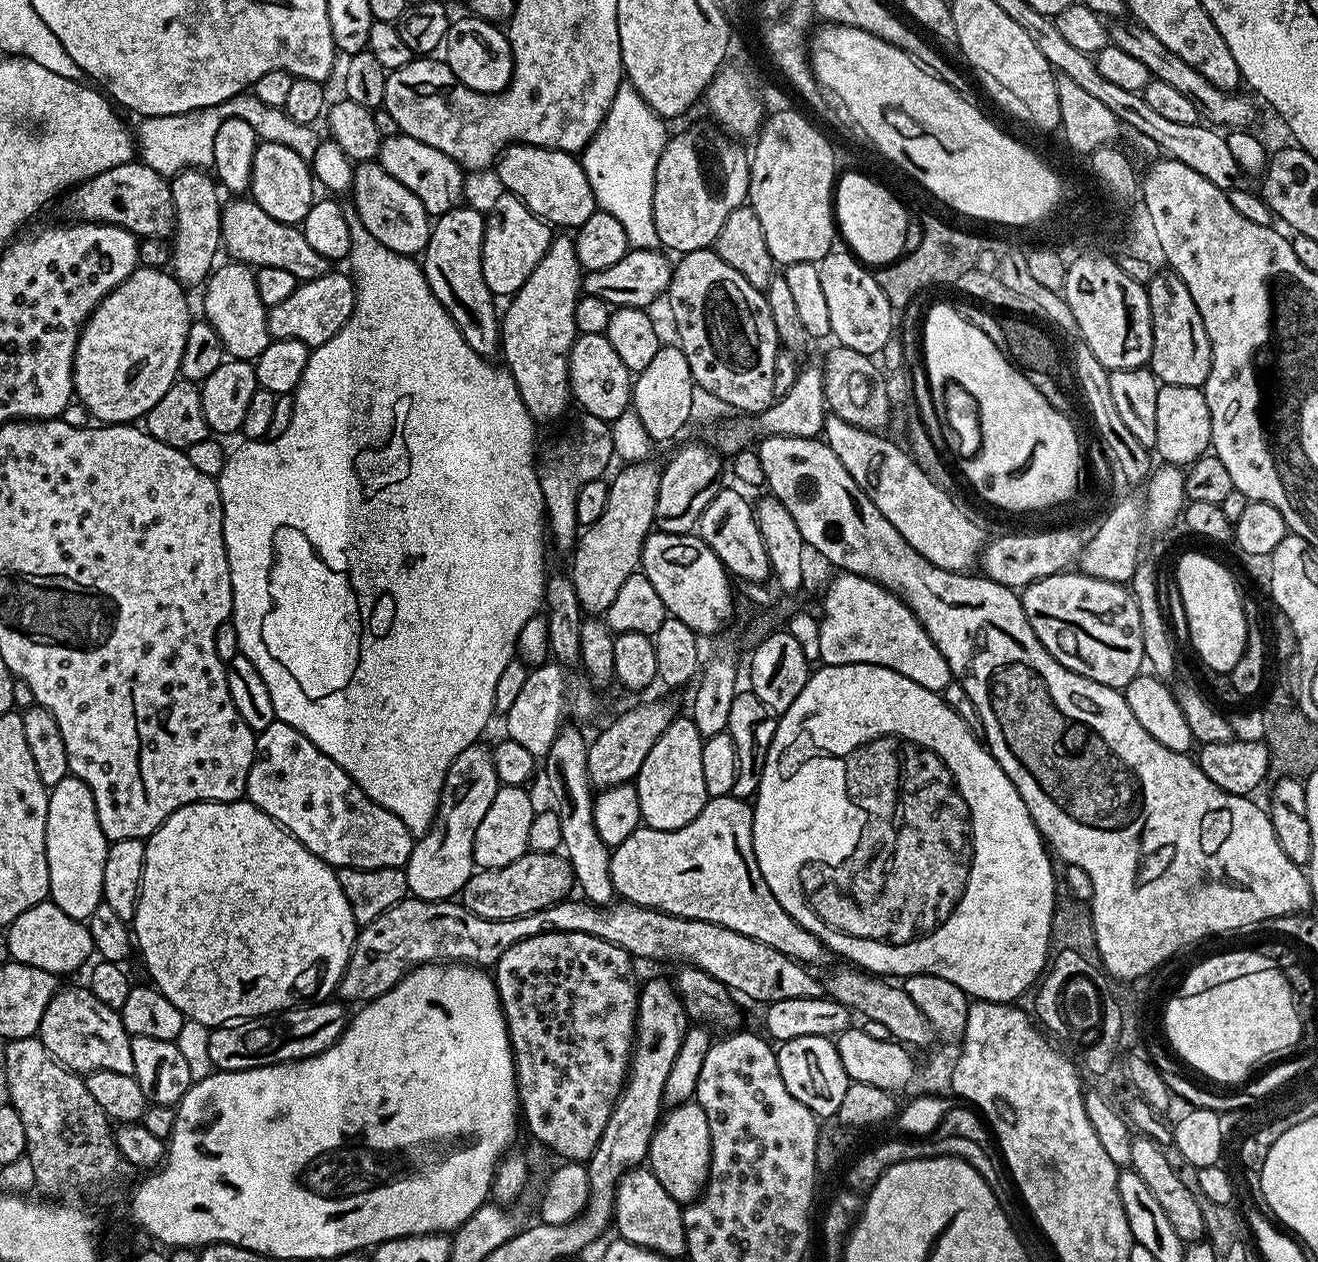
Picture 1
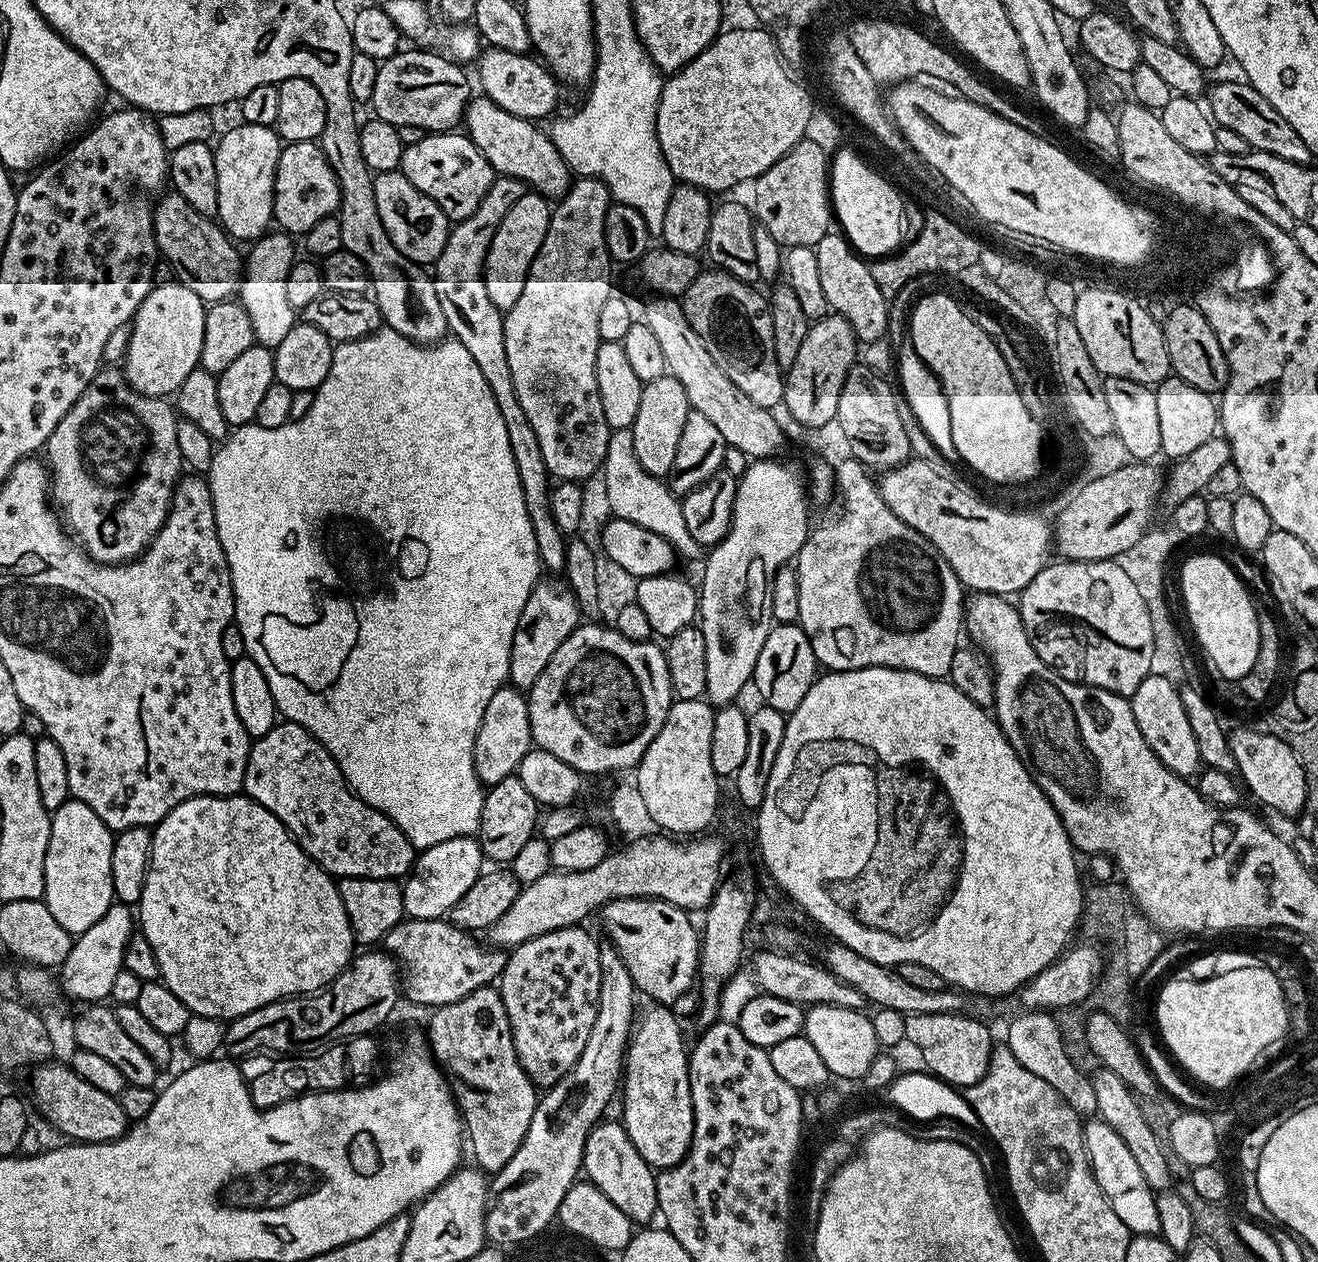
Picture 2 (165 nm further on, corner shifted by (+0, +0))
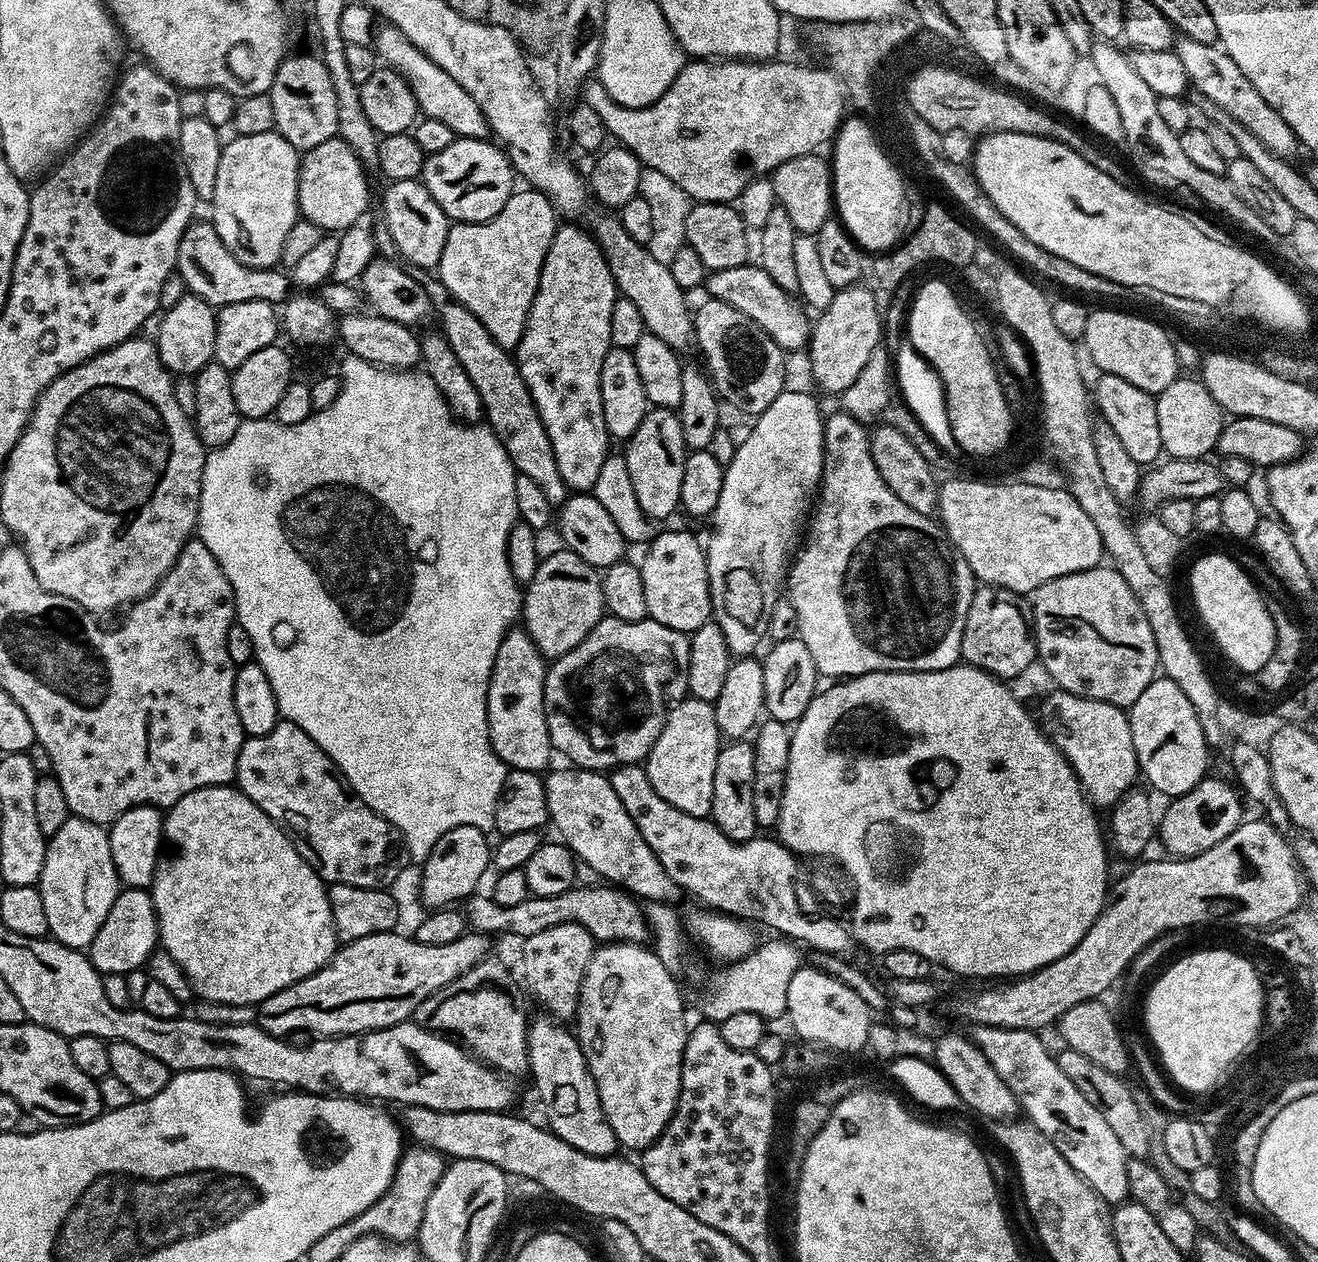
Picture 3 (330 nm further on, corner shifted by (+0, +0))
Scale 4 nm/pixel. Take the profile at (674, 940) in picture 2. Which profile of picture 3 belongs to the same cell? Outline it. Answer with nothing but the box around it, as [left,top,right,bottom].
[462,886,650,944]

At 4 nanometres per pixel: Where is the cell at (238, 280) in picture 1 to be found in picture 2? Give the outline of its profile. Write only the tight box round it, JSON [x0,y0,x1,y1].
[238,230,298,350]

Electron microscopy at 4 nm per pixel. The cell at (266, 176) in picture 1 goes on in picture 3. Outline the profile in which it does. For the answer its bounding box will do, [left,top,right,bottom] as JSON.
[298,135,368,234]

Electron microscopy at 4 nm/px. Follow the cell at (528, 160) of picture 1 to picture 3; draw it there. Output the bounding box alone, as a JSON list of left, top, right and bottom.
[374,26,490,139]

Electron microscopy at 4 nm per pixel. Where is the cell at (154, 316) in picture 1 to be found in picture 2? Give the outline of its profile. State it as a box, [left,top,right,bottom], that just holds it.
[122,279,205,398]

